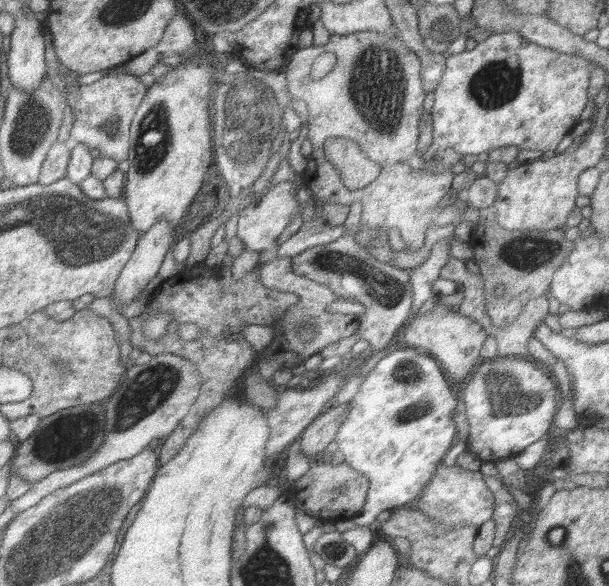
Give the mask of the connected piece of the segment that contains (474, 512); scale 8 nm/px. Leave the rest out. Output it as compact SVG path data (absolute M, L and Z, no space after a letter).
M441 464L439 470L433 474L431 482L427 484L423 496L413 504L413 508L423 510L425 514L431 516L431 520L445 526L447 530L455 526L483 526L493 518L495 494L493 490L489 490L481 472L473 472L457 464L453 468Z

